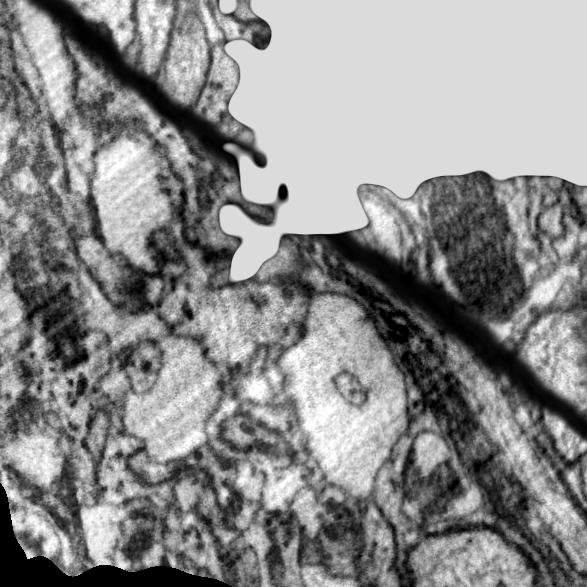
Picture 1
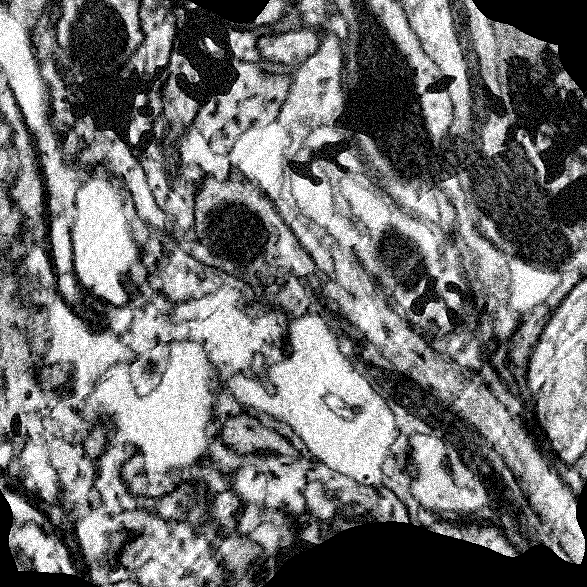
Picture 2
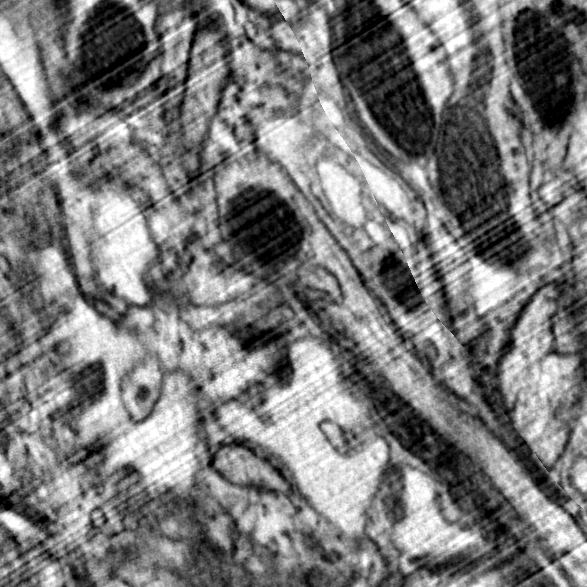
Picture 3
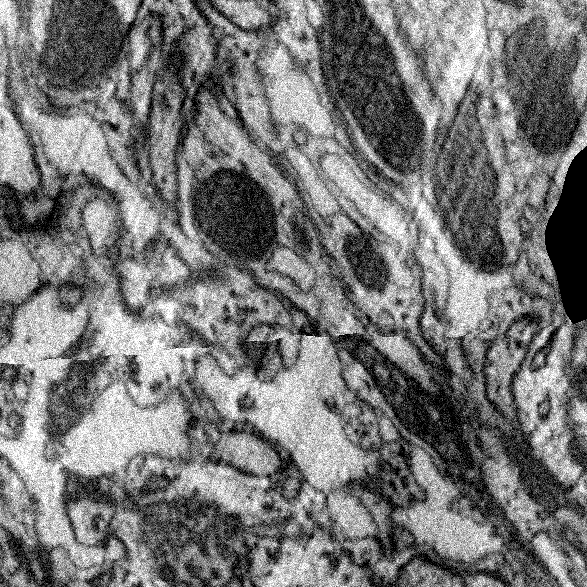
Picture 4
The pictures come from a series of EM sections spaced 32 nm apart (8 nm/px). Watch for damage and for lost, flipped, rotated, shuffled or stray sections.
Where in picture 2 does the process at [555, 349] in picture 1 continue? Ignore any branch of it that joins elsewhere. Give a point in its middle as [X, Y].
[579, 350]

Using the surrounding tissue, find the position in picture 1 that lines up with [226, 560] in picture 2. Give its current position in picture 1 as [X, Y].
[224, 554]

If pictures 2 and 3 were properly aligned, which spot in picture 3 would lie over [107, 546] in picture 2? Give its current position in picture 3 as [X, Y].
[111, 563]

